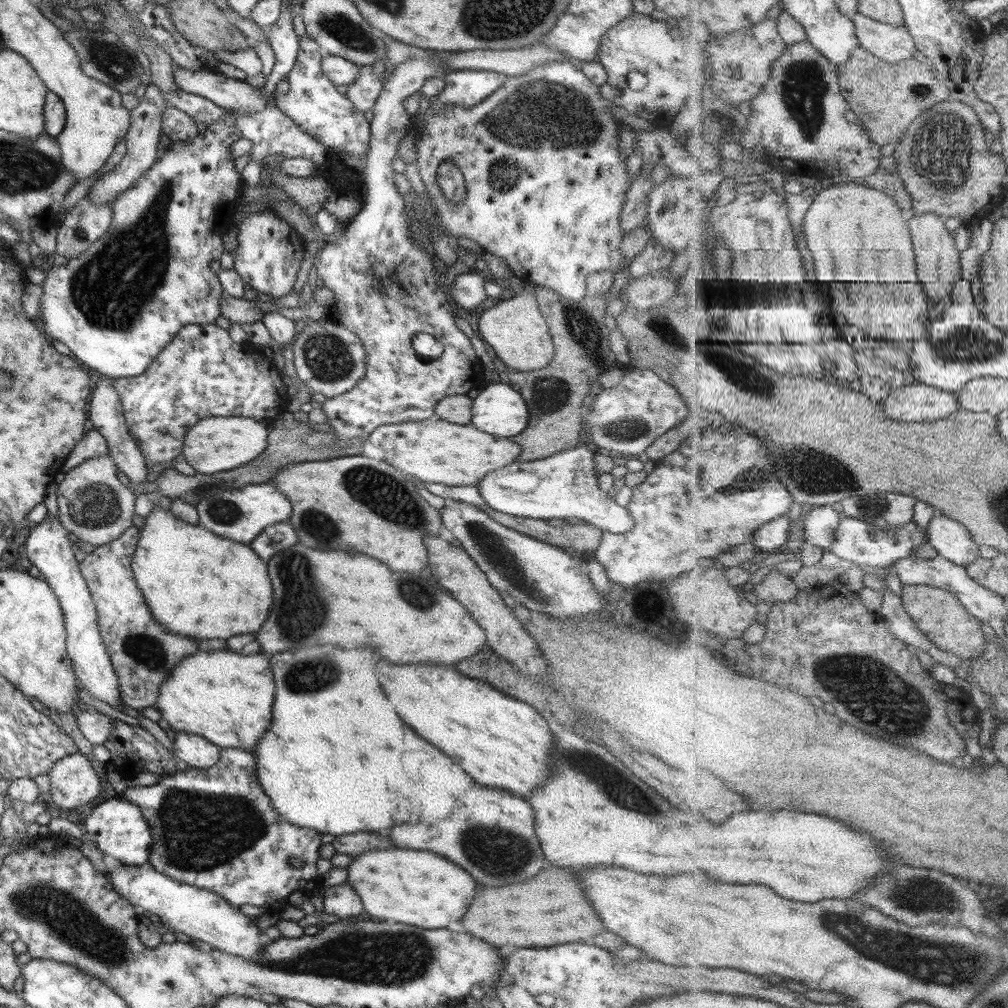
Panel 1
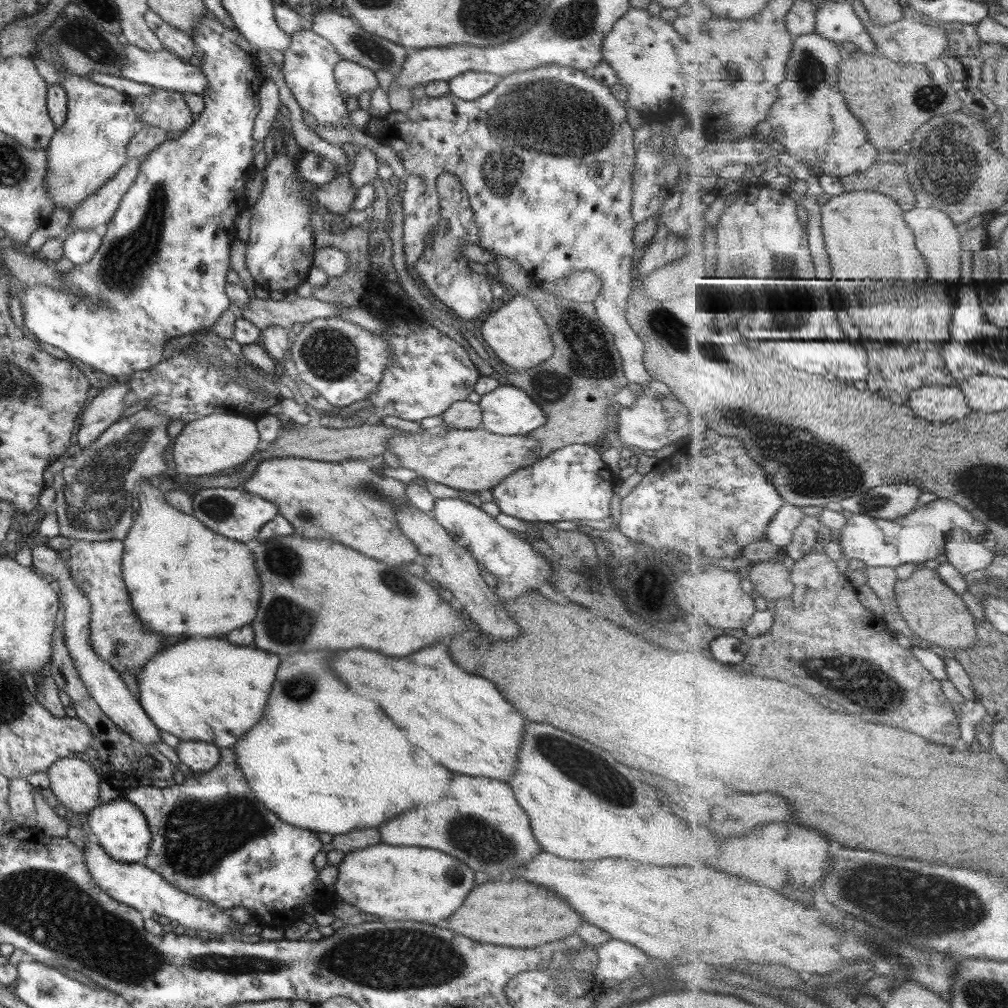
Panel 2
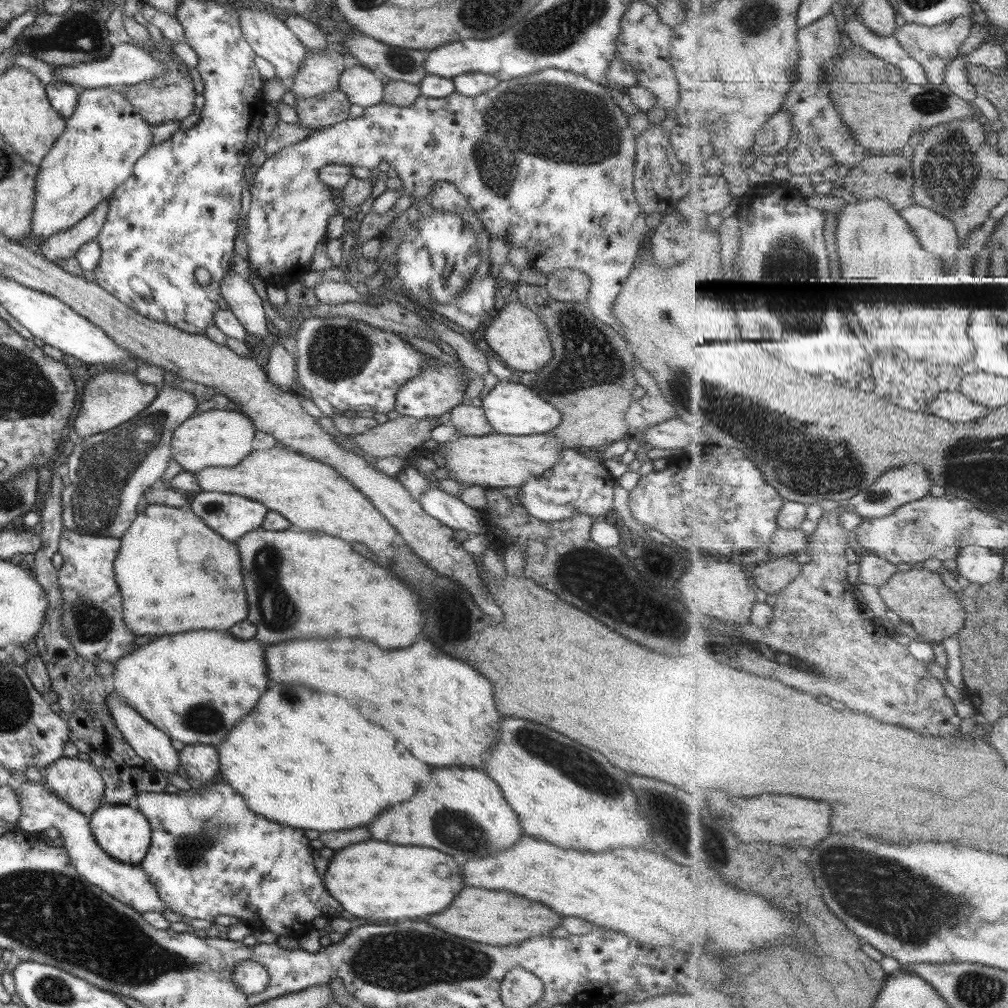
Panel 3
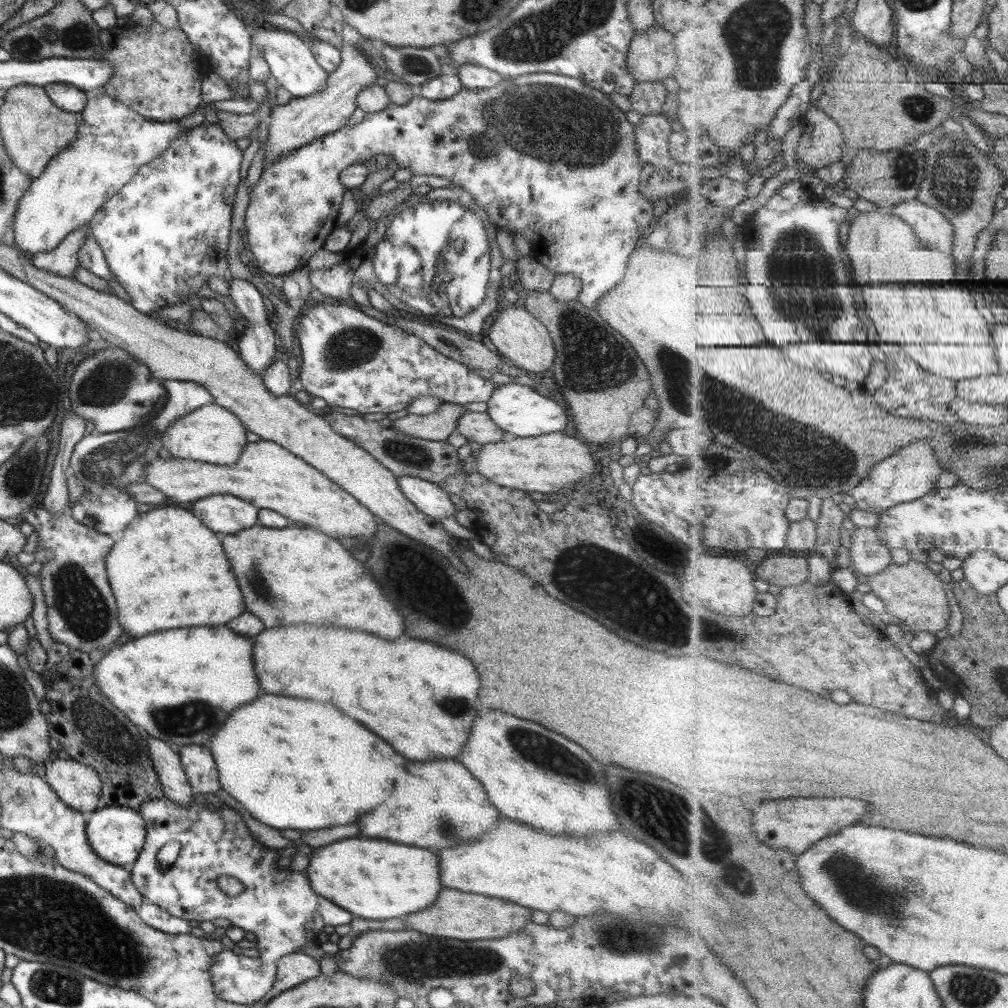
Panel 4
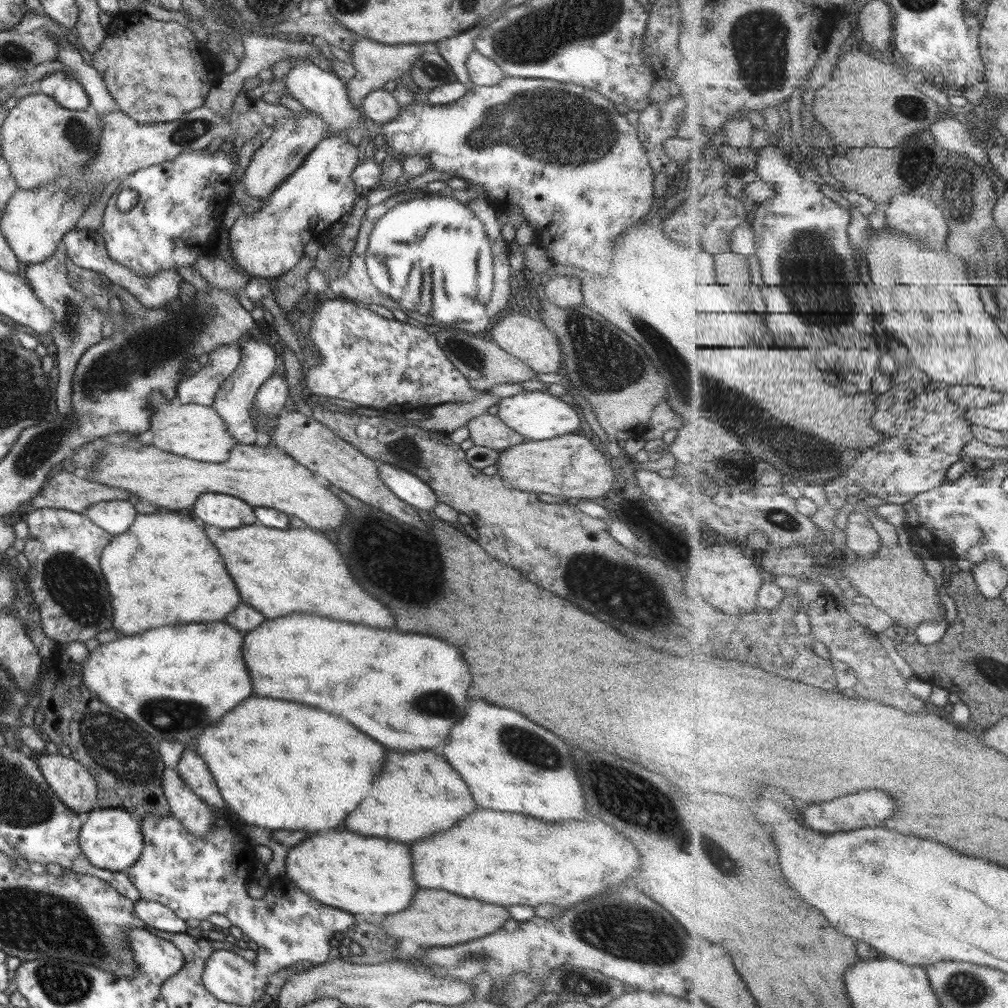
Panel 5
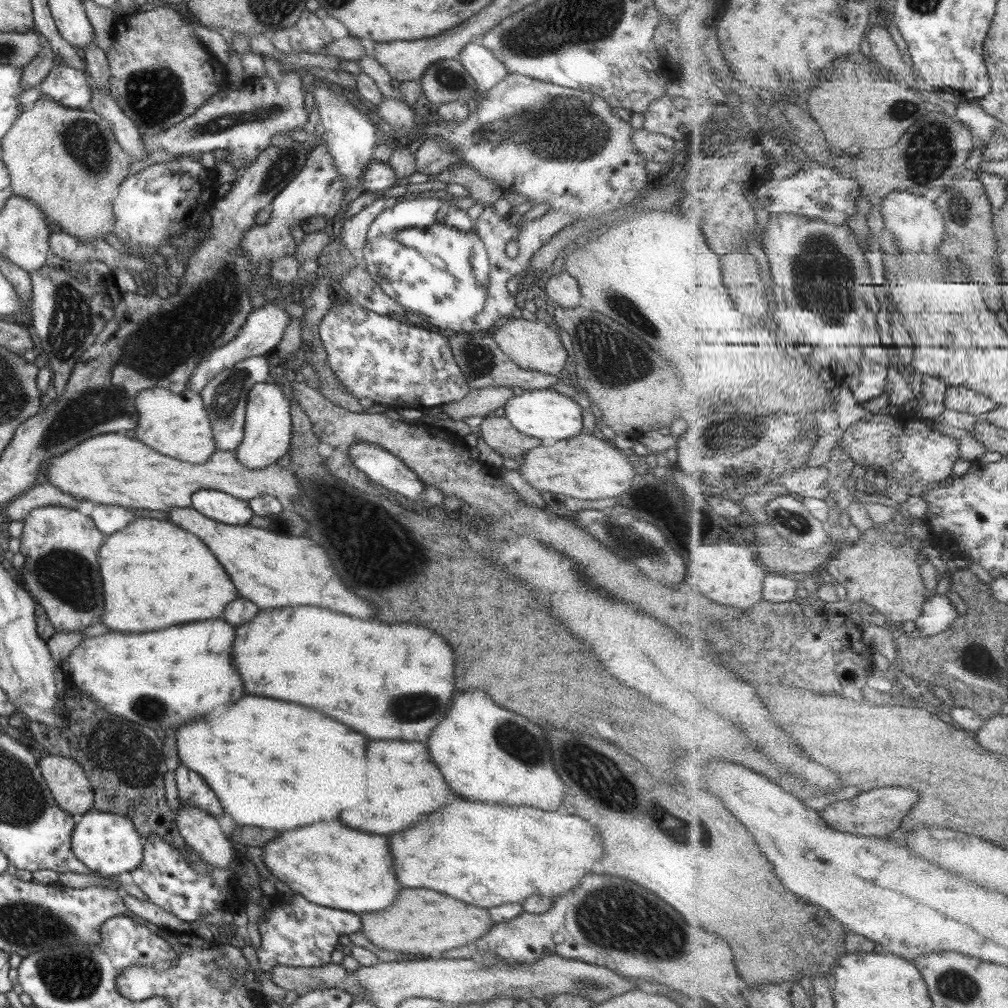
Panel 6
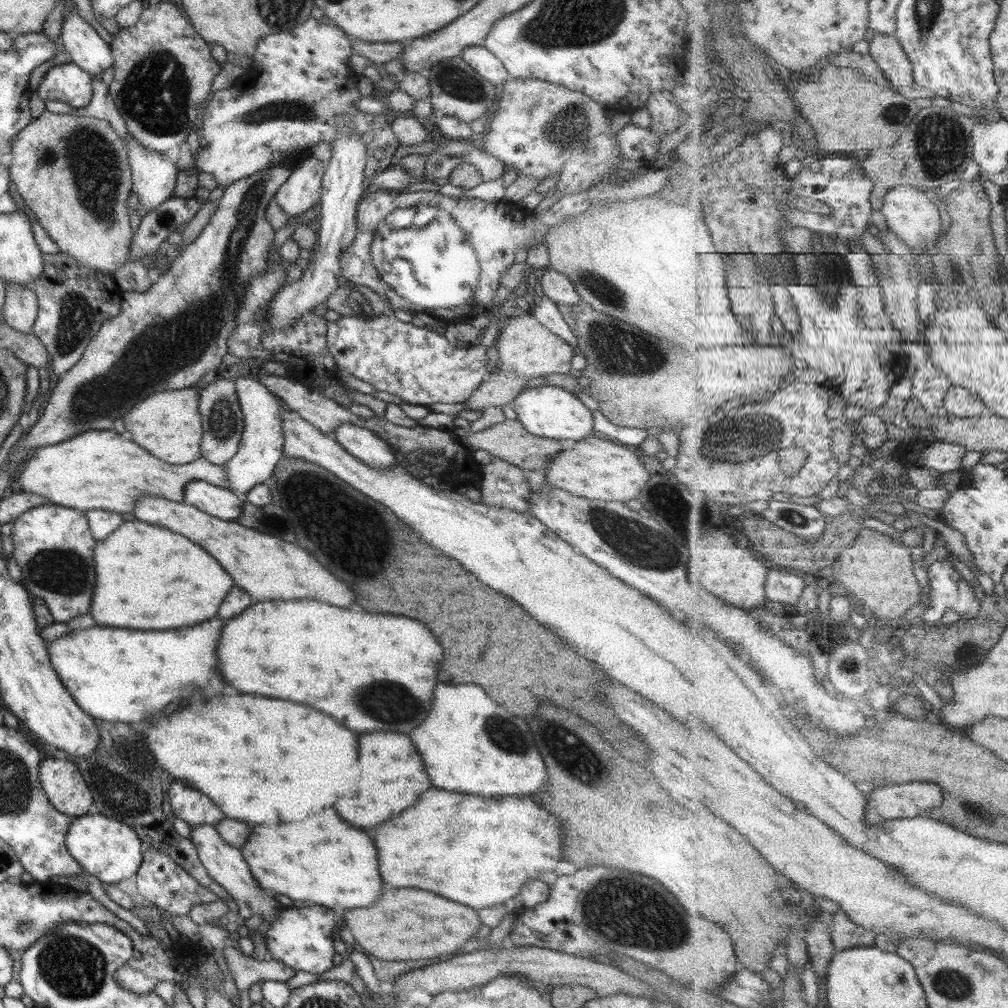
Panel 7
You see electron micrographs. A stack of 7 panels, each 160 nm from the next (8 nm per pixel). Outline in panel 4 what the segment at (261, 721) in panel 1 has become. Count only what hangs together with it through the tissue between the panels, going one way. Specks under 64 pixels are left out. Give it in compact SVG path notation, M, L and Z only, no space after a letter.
M223 626L165 630L141 636L133 642L127 641L123 645L114 645L94 664L93 676L101 692L119 712L125 714L127 720L131 720L149 736L179 747L208 747L209 740L223 726L225 718L237 706L251 702L259 692L251 660L251 642Z

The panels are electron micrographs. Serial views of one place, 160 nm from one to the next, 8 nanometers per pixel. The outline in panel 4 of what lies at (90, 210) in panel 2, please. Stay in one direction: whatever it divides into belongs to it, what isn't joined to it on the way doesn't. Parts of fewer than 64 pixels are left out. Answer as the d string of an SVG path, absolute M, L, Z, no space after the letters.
M88 223L65 235L65 238L50 251L36 252L29 256L38 269L71 279L78 264L78 252L89 233Z

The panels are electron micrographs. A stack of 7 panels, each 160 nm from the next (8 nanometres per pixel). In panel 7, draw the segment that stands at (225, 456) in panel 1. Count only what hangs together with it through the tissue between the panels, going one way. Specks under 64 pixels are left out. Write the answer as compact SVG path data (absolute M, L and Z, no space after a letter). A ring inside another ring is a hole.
M189 387L171 392L157 392L145 398L133 408L135 414L131 422L127 420L125 424L125 436L166 463L182 465L195 460L200 456L200 440L203 434L202 418L198 411L198 391L197 387ZM133 422L137 424L137 428L133 428Z

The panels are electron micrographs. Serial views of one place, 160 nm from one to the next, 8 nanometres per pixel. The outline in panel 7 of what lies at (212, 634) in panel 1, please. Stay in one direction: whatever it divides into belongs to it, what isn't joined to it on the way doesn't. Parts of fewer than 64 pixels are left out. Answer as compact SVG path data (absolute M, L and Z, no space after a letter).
M123 520L115 532L99 540L93 550L93 562L97 582L89 614L99 626L131 628L131 630L169 630L199 624L215 616L221 600L233 588L233 580L199 546L161 526L153 526L153 523L143 523L139 520L135 522Z

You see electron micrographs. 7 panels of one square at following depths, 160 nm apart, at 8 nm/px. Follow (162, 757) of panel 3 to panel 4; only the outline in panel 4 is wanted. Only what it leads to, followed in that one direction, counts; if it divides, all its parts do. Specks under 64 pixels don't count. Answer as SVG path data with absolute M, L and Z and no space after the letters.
M145 734L145 746L166 798L180 805L193 802L191 797L194 792L183 773L179 755L171 751L167 743L155 740L147 734Z

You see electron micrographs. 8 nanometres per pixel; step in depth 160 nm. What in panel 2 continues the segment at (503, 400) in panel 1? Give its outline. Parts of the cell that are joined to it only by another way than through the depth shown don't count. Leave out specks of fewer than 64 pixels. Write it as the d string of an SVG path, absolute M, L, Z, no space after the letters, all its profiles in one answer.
M499 386L480 396L483 429L501 436L526 435L545 422L543 411L519 388Z

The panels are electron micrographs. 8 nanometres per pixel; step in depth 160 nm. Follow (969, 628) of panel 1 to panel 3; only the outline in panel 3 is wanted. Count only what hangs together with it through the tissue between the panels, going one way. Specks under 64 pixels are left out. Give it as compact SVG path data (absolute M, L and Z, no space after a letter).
M917 565L909 571L897 572L880 587L880 593L889 610L929 642L941 643L951 636L957 636L965 628L966 612L962 600L943 584L941 575L936 571Z

